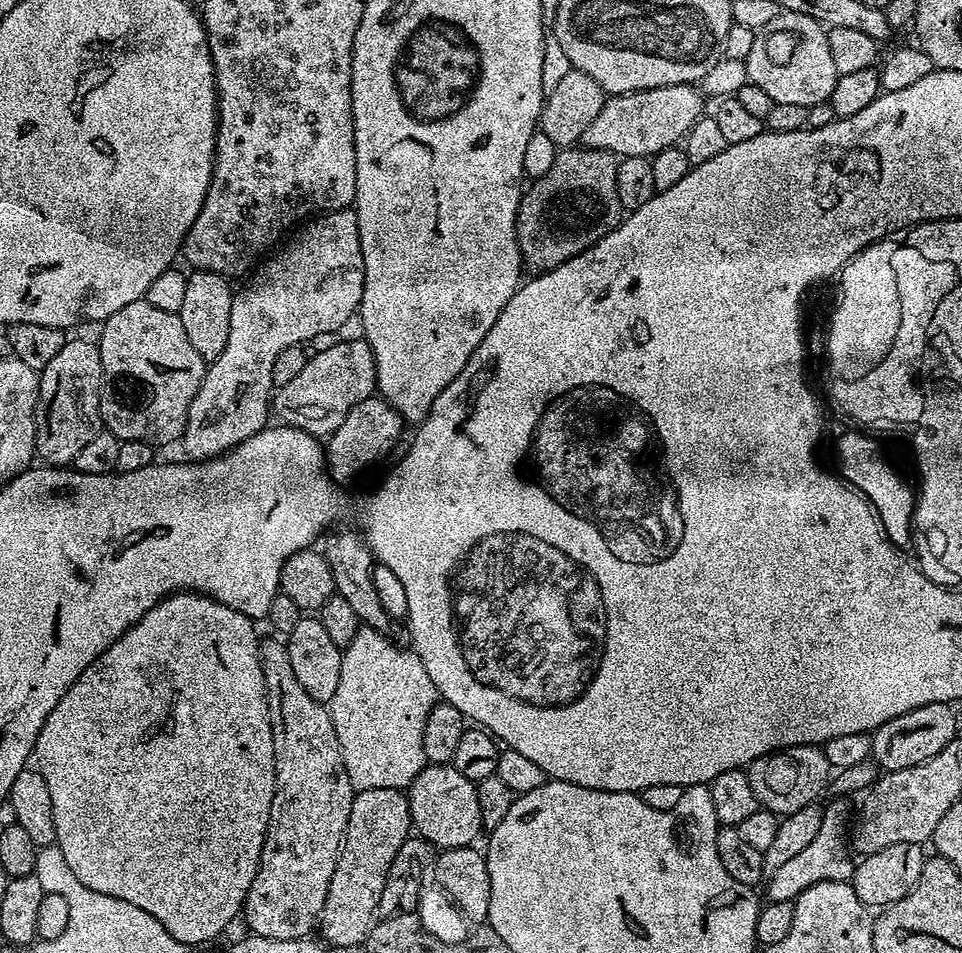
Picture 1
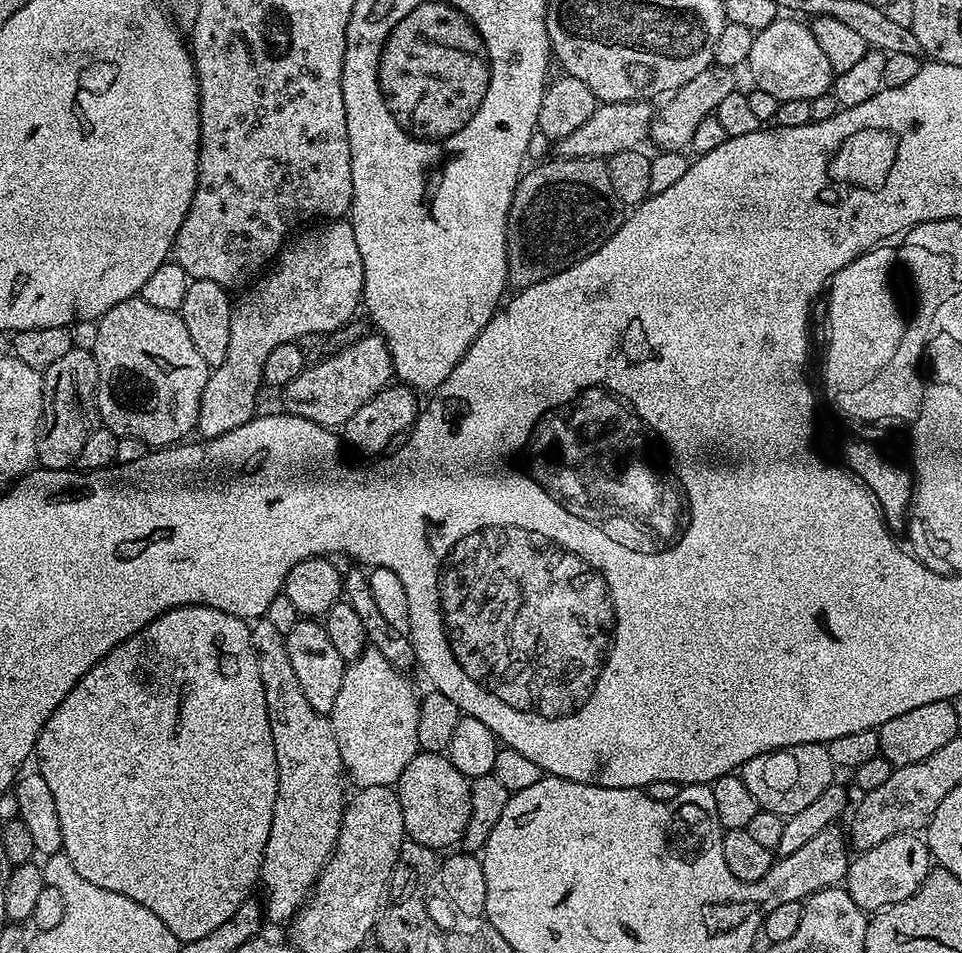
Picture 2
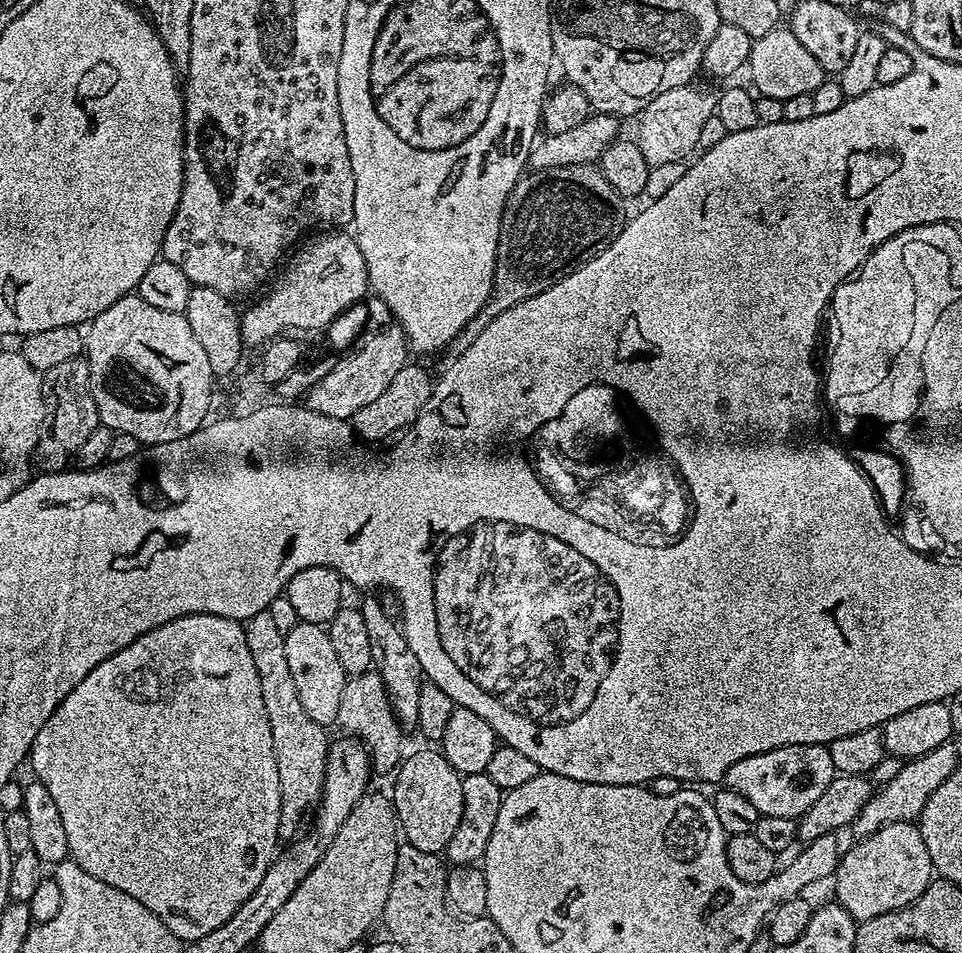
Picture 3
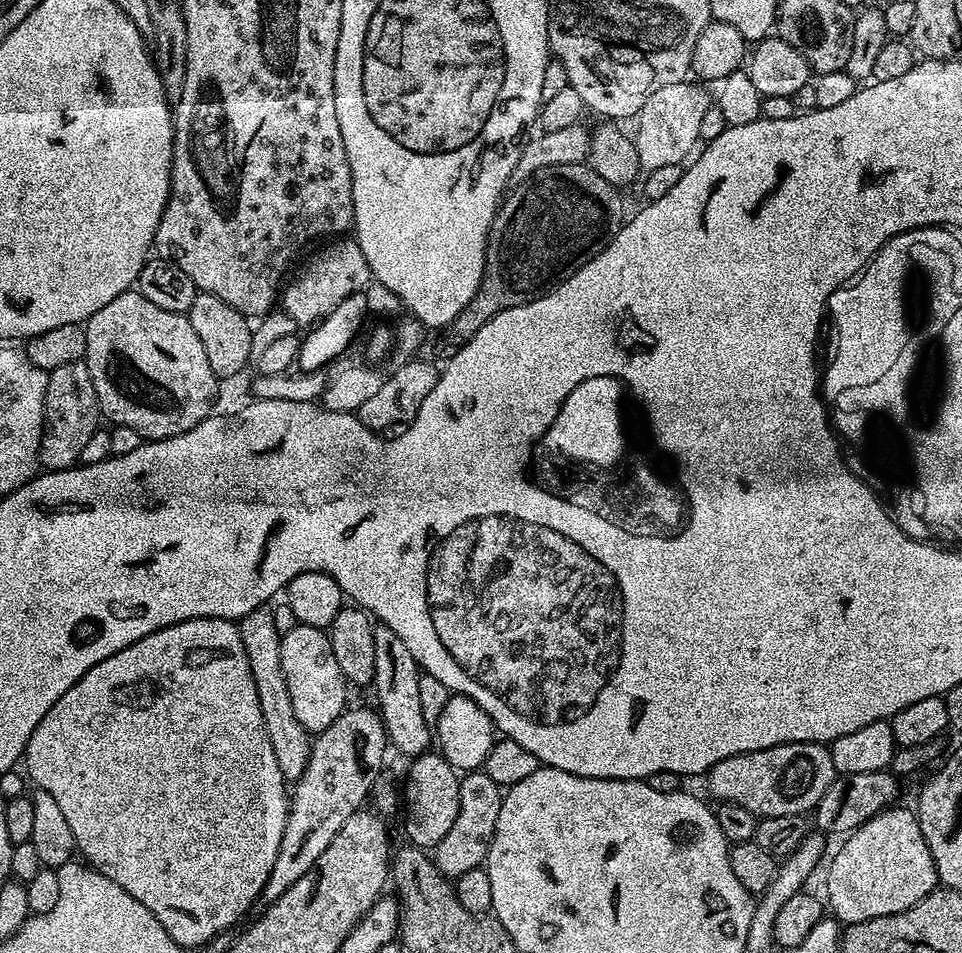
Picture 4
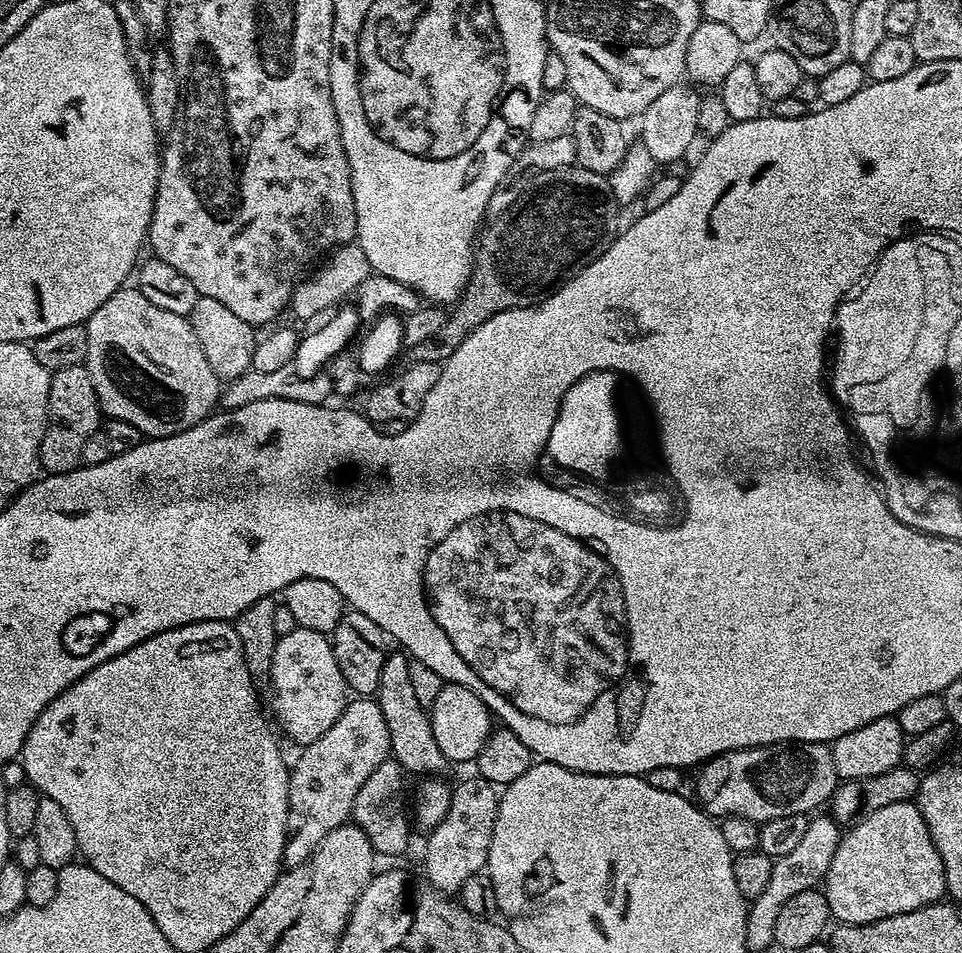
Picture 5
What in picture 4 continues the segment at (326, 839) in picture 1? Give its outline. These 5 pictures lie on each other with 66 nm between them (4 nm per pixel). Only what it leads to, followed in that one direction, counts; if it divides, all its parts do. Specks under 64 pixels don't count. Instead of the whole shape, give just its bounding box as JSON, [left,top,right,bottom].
[238,606,313,782]

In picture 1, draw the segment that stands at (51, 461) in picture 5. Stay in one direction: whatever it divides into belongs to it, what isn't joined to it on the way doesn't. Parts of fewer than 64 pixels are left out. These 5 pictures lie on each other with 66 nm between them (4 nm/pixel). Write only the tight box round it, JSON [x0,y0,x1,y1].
[36,339,104,466]

